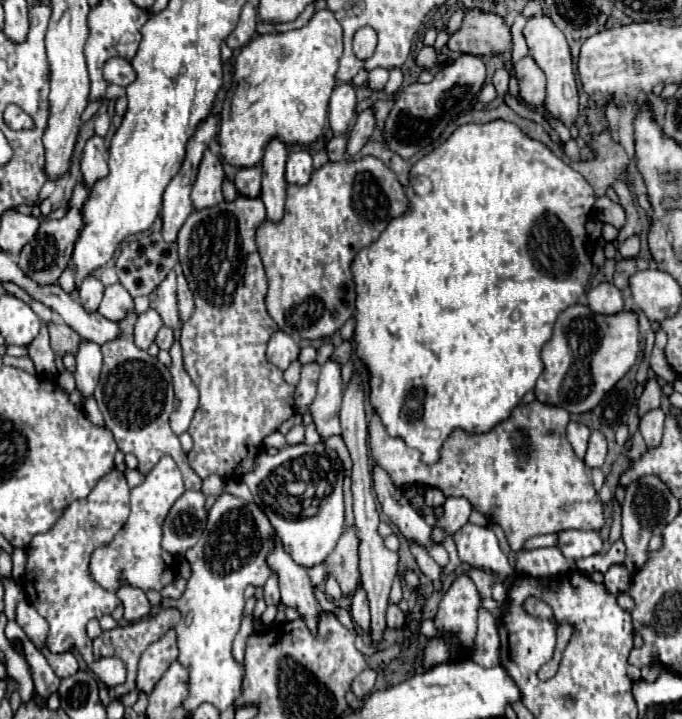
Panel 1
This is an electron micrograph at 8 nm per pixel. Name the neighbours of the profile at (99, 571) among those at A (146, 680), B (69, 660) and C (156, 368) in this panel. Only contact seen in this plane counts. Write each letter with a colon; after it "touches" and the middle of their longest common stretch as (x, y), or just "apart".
A: apart
B: apart
C: touches (178, 468)

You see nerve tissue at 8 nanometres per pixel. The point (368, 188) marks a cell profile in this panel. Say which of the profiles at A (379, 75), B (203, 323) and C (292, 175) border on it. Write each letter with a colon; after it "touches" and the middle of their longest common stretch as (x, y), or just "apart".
A: apart
B: touches (265, 276)
C: touches (302, 183)

